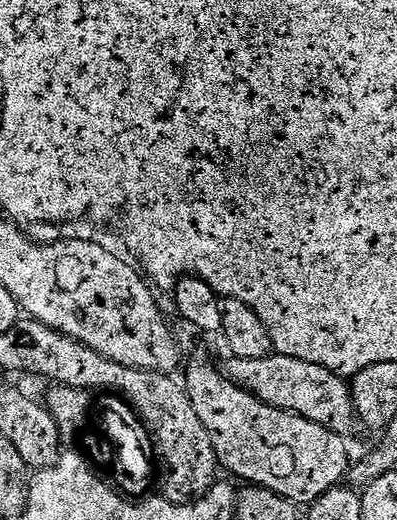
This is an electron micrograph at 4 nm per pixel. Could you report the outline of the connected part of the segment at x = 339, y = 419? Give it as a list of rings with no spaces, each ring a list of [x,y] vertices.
[[[275,352],[256,359],[230,359],[223,365],[225,377],[271,407],[321,423],[337,435],[344,433],[350,426],[353,411],[351,391],[333,370]]]

